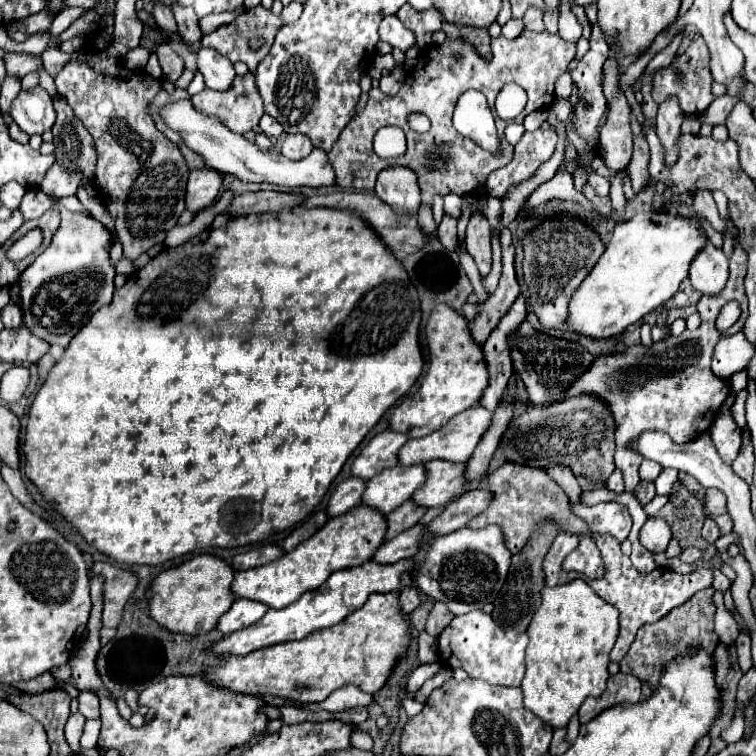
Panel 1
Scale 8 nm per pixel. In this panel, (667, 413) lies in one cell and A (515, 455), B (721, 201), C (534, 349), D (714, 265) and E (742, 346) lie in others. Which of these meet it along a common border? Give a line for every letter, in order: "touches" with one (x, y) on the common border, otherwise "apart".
A: touches (612, 418)
B: touches (717, 208)
C: touches (579, 376)
D: touches (724, 285)
E: touches (712, 355)

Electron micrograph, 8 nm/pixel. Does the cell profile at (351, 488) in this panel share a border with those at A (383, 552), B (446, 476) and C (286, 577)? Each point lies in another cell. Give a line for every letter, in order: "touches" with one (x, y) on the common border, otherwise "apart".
A: apart
B: apart
C: touches (344, 512)

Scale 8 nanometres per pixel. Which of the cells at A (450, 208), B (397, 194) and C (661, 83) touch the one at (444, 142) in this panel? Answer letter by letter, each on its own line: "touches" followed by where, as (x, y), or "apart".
A: touches (454, 194)
B: touches (401, 166)
C: apart

